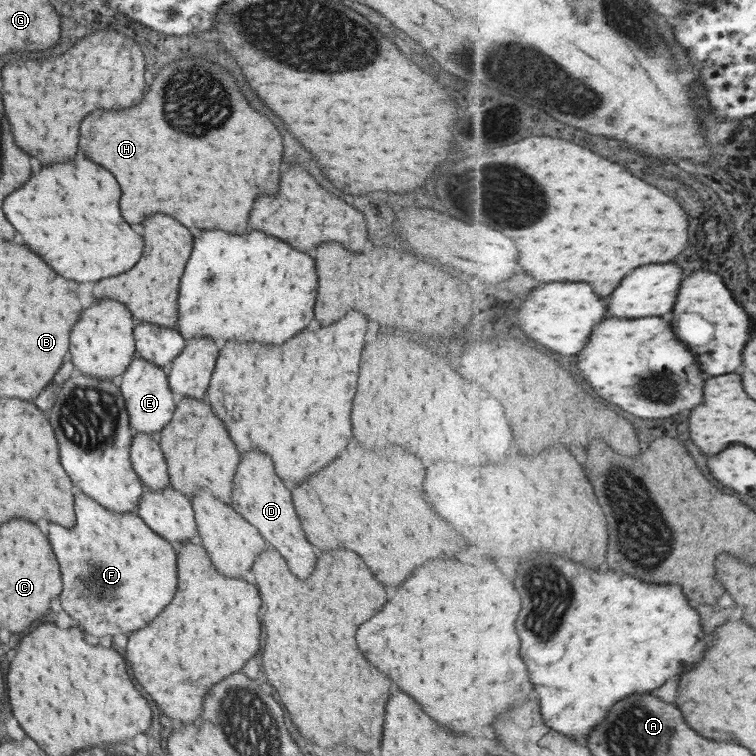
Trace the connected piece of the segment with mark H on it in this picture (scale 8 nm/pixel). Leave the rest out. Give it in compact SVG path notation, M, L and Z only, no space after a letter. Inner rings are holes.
M188 58L162 68L138 106L126 108L122 112L96 110L86 116L80 126L80 150L84 156L90 156L90 160L102 164L116 176L122 188L120 210L128 224L142 224L146 216L152 216L154 212L166 212L188 228L222 228L226 232L242 234L248 232L248 214L256 196L266 194L268 186L272 188L278 184L282 140L274 128L272 132L268 130L266 136L266 120L266 116L248 106L244 94L236 86L236 80L226 70L222 70L222 66L204 58Z

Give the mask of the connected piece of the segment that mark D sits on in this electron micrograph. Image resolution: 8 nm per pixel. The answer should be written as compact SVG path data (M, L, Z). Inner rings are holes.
M248 452L242 456L238 472L234 476L234 492L232 492L232 506L234 510L250 524L258 528L258 532L278 550L286 560L288 568L298 578L308 578L316 564L316 554L312 544L306 540L302 524L296 516L290 490L282 484L282 480L274 472L274 464L268 454L262 452ZM272 486L272 488L266 488Z

